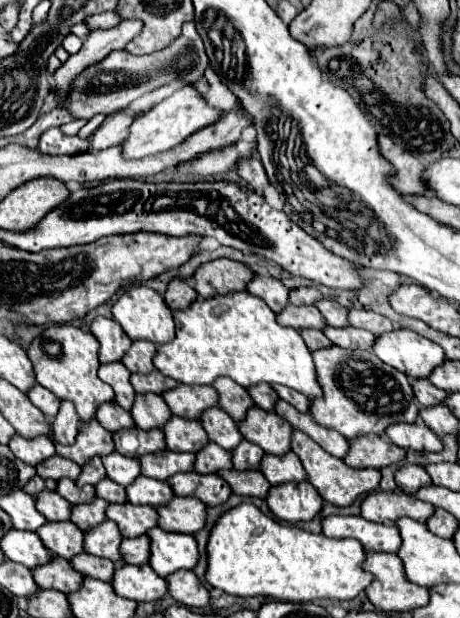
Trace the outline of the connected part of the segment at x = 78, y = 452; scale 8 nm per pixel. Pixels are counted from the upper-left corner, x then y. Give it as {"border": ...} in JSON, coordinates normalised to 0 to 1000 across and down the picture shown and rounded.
{"border":[[[200,678],[196,684],[178,684],[174,697],[170,697],[170,710],[157,723],[135,723],[126,720],[126,736],[157,743],[161,749],[178,752],[191,749],[200,739],[226,739],[248,733],[248,710],[243,701],[230,697],[209,678]]]}

